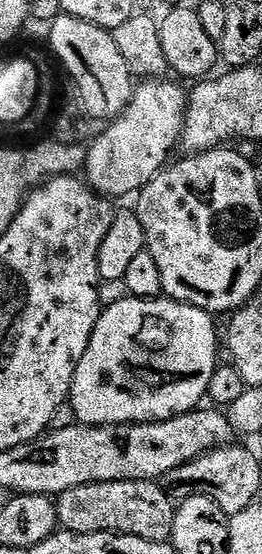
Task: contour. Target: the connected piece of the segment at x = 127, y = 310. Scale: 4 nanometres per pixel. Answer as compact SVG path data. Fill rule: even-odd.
M122 297L119 303L114 303L110 308L103 310L96 321L96 329L88 341L88 349L84 349L84 357L74 366L74 380L70 386L69 410L74 410L74 415L79 424L87 427L112 427L115 425L129 425L131 423L156 423L163 419L174 419L177 415L187 415L189 411L199 406L201 399L207 398L206 390L212 381L212 373L220 366L218 347L220 351L220 331L214 328L215 316L204 309L196 309L187 303L178 303L174 299L159 297L156 299L132 299Z

